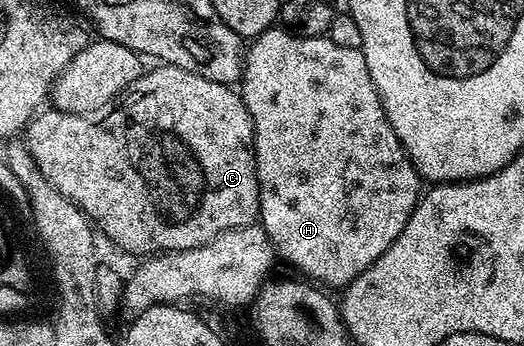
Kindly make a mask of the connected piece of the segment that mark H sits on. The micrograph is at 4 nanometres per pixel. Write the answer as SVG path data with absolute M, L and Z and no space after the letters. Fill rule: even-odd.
M280 25L270 27L250 43L253 44L250 47L248 44L243 55L239 92L254 121L254 159L257 162L260 226L265 228L269 239L272 240L274 252L280 258L282 255L291 266L298 267L302 271L300 274L306 280L317 285L324 285L326 288L344 289L353 279L362 275L376 259L383 257L385 250L401 236L423 194L423 180L417 174L409 154L403 149L399 137L395 135L395 129L391 129L391 121L387 119L387 113L375 89L375 81L371 81L371 72L367 69L367 61L361 49L340 47L328 37L304 39L298 35L289 34Z

